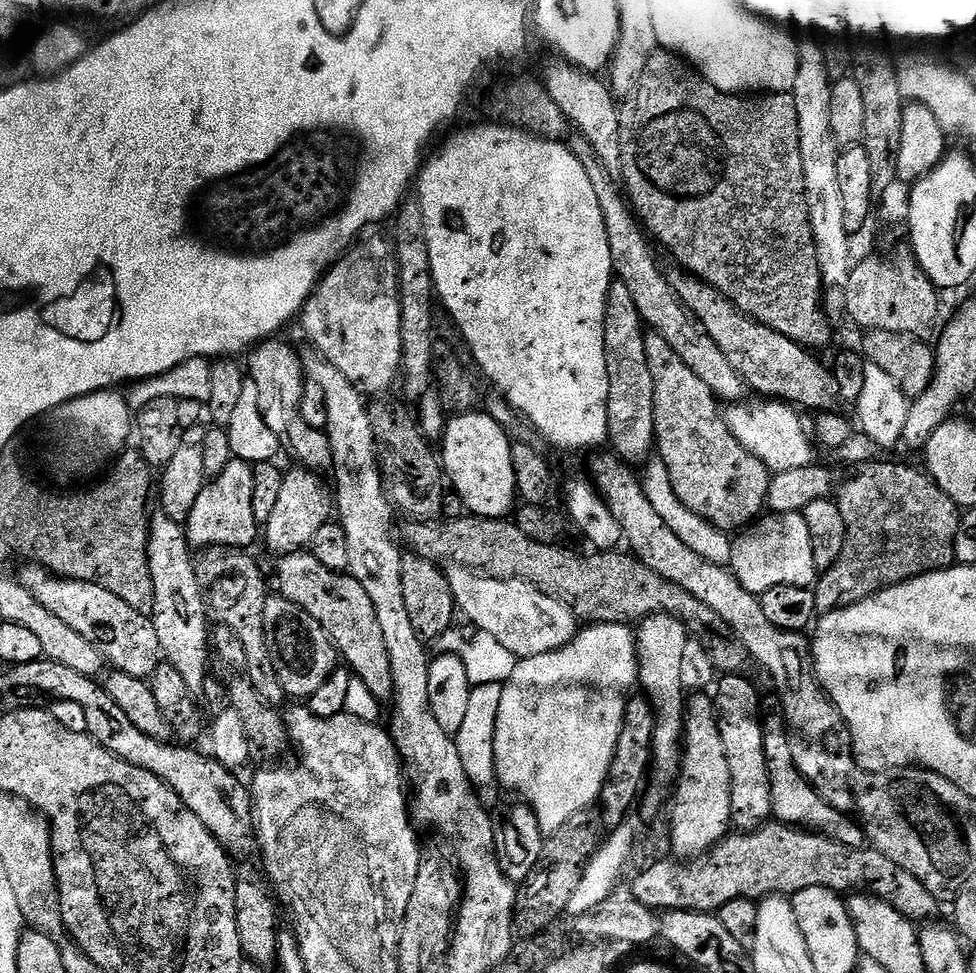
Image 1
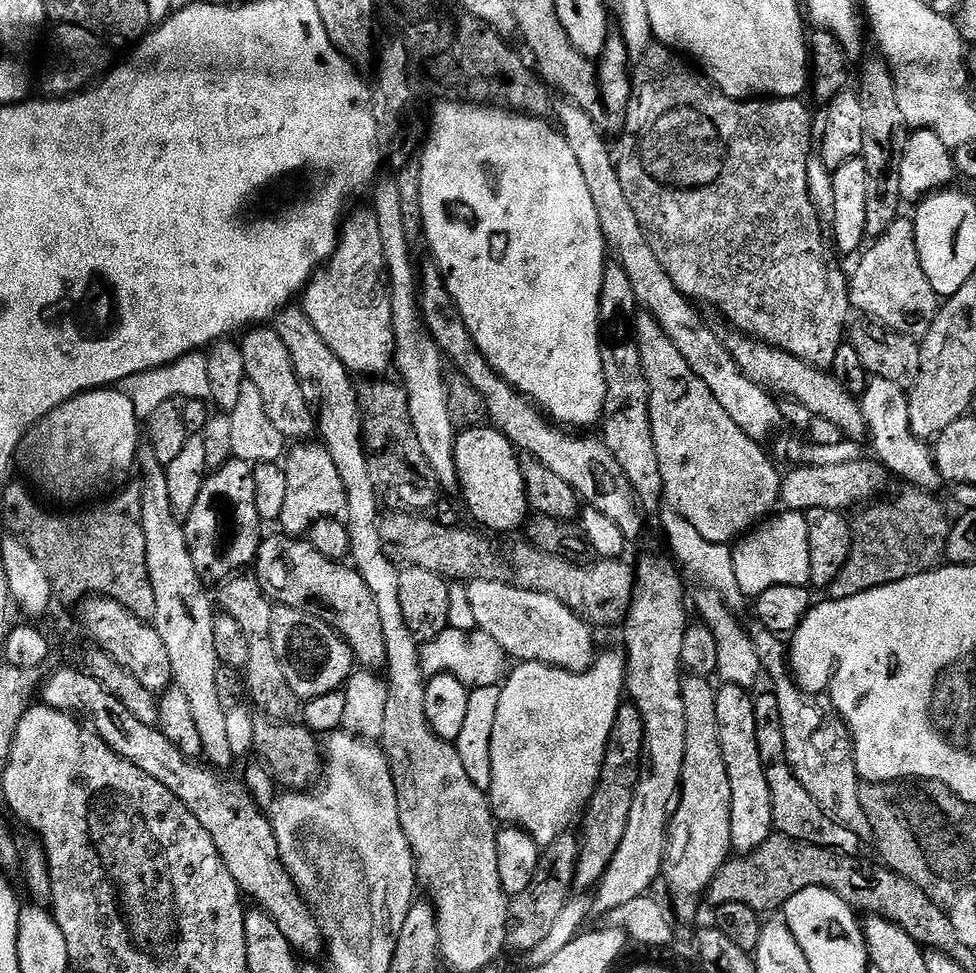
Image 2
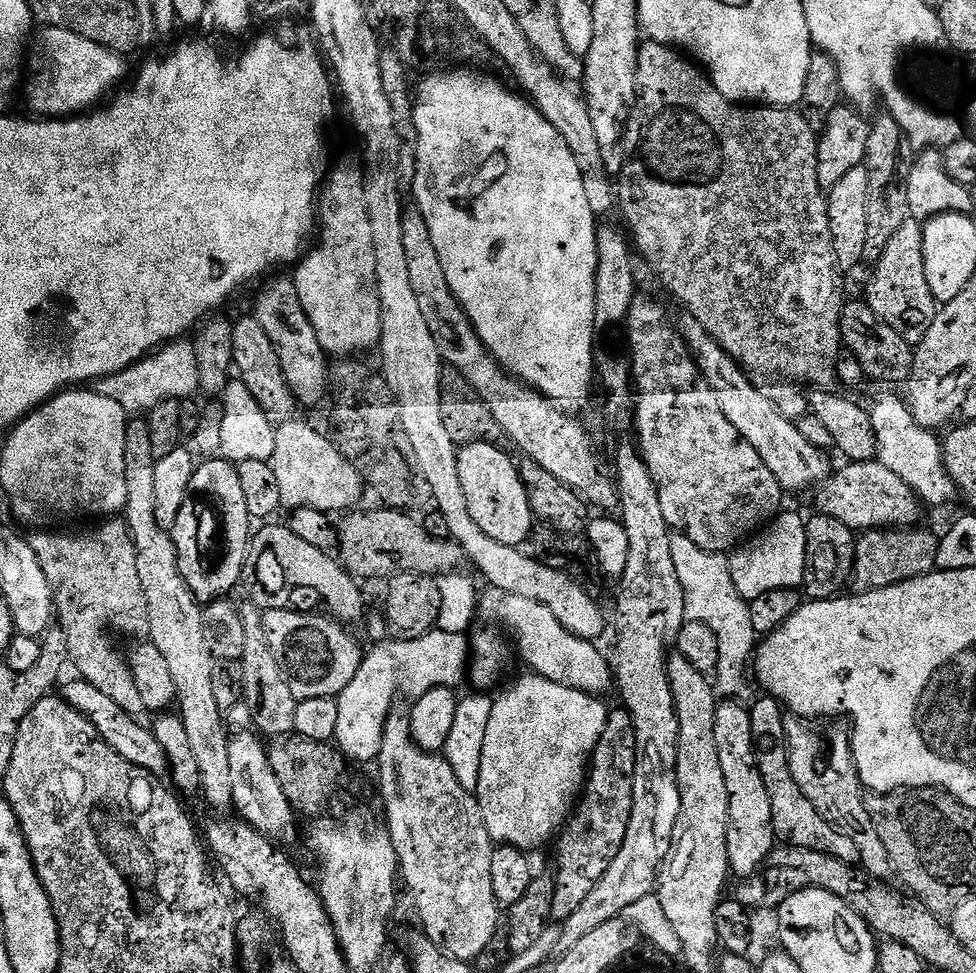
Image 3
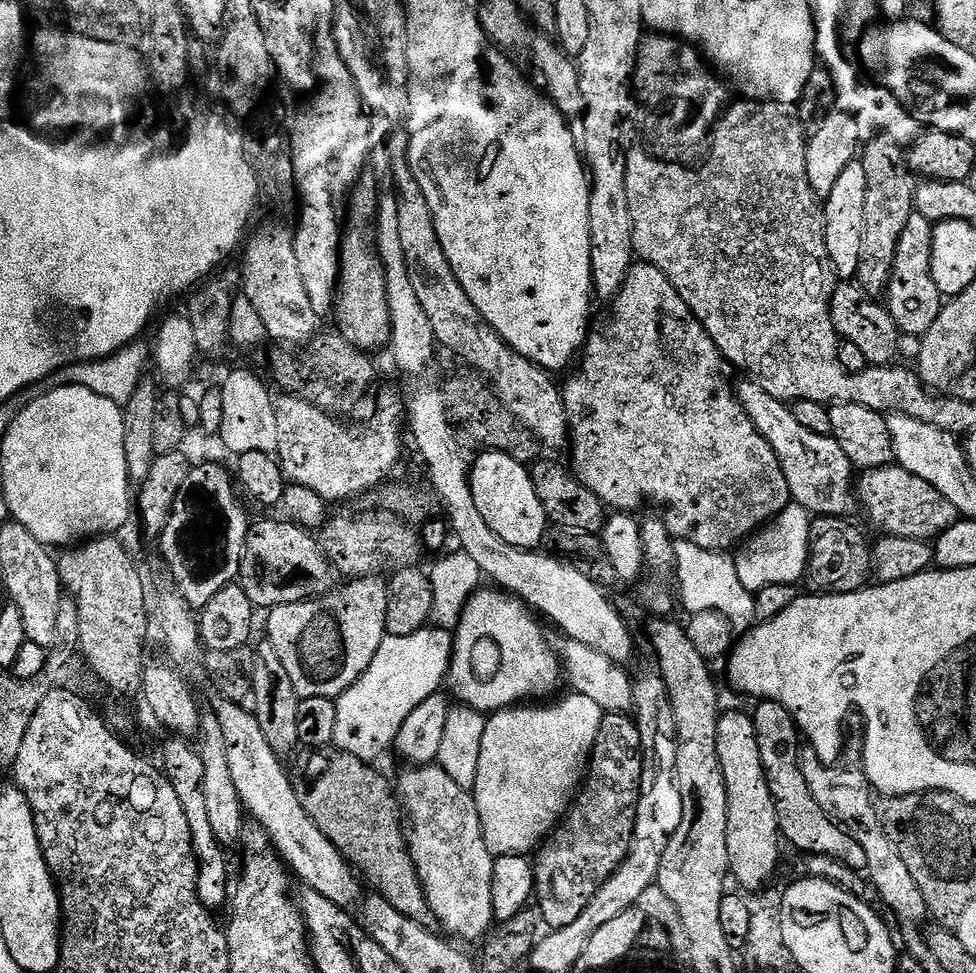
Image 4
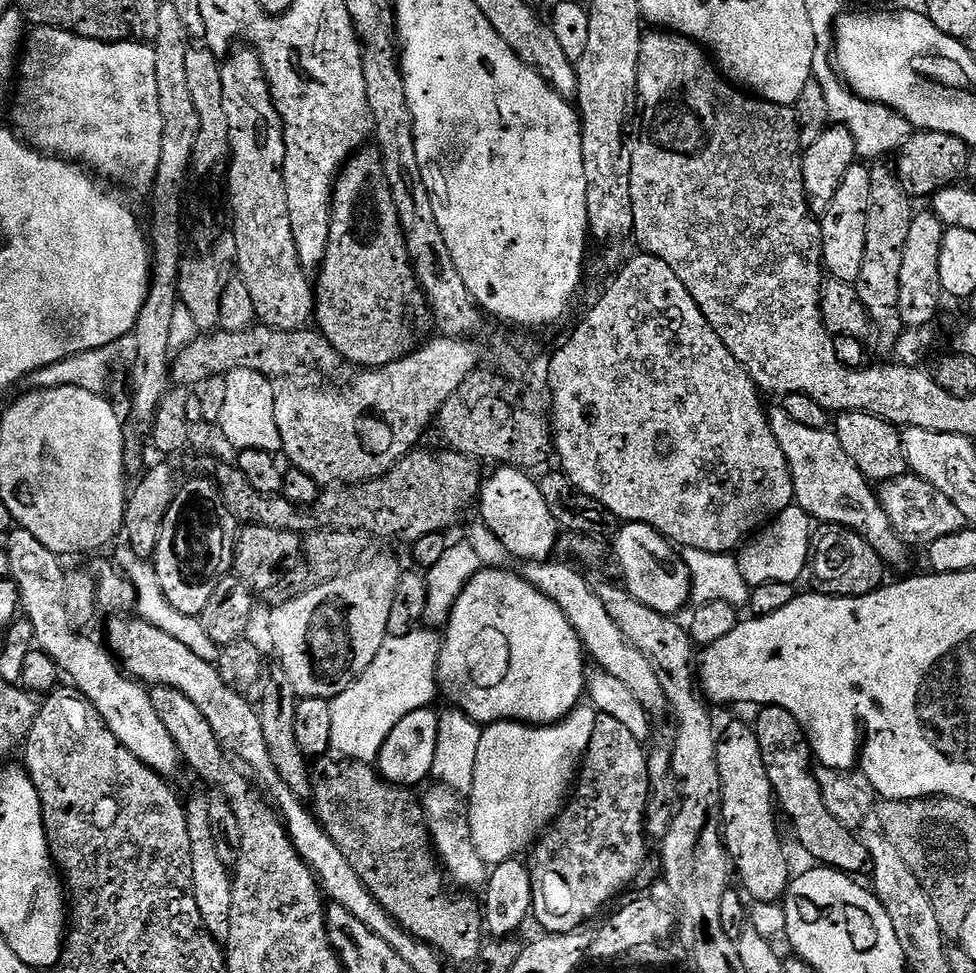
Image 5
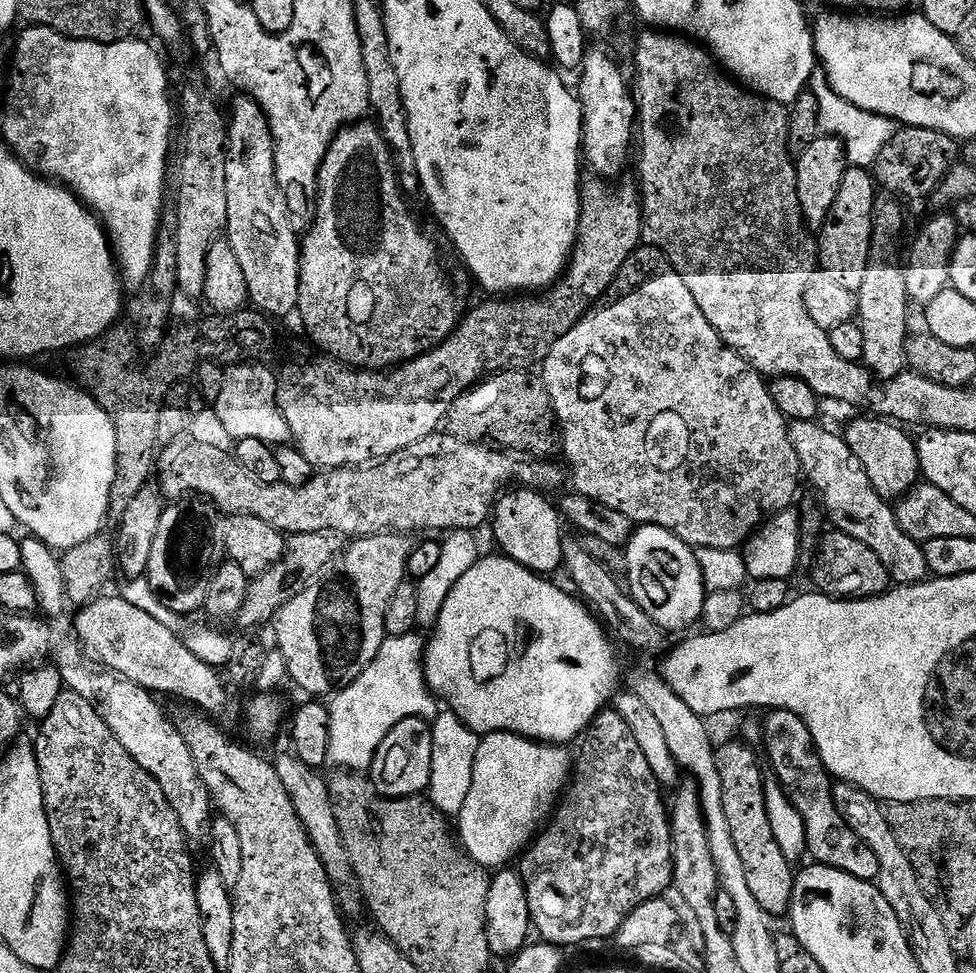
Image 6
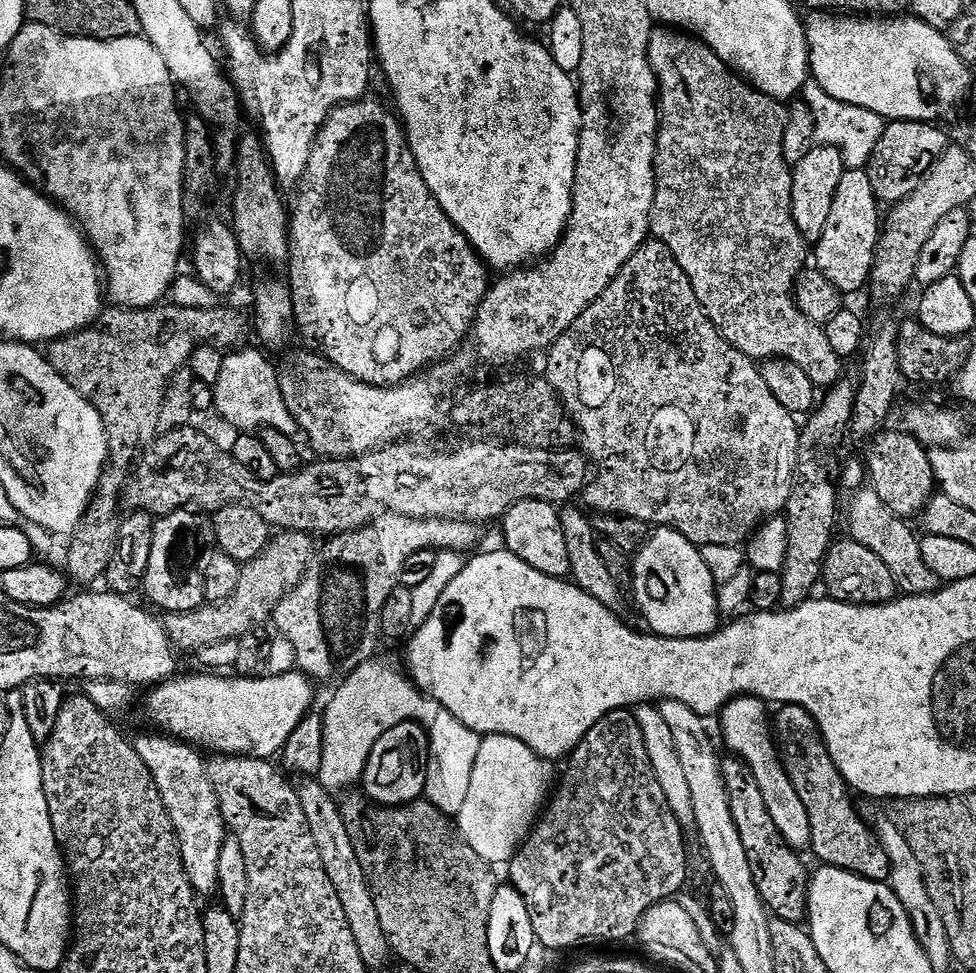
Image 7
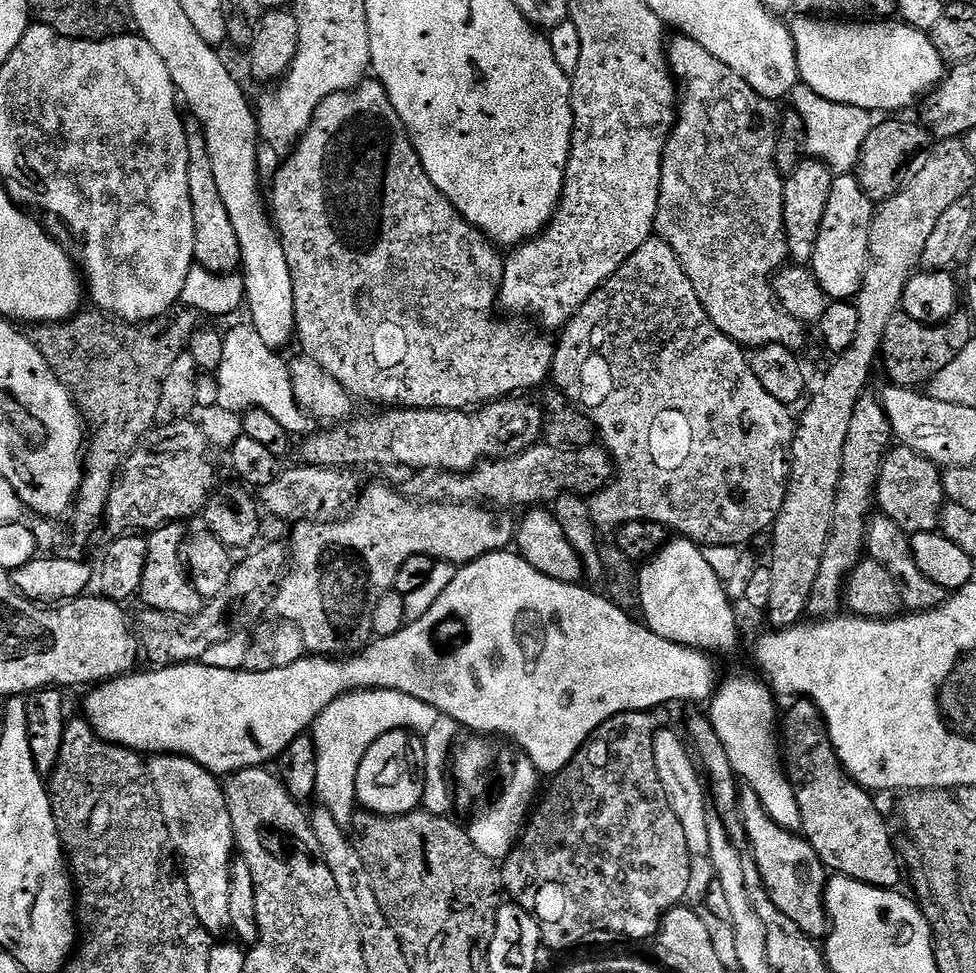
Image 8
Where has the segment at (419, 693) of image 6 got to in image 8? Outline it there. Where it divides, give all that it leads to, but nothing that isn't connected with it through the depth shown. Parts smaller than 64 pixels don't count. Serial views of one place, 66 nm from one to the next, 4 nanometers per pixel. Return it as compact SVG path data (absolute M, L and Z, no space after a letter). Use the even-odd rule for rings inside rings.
M361 688L357 692L346 692L339 696L322 714L310 729L312 740L318 750L318 786L315 799L334 816L334 822L351 825L352 815L358 810L356 779L358 766L366 758L366 750L382 738L382 734L409 731L425 734L433 729L434 722L441 716L434 706L410 698L398 690L385 688Z

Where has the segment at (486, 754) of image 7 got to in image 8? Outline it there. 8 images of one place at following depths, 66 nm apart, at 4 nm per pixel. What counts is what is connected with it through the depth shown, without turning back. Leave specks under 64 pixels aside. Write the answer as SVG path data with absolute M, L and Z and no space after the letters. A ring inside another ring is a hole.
M523 754L517 755L517 757L517 760L512 764L512 769L508 772L508 777L504 780L504 792L497 794L496 801L493 804L485 803L479 809L481 812L473 818L472 825L467 825L466 828L467 834L474 842L477 850L486 854L486 858L497 862L505 860L512 852L516 841L519 840L520 833L524 831L524 825L528 822L528 817L534 807L534 801L538 796L536 787L542 783L540 773L528 761L528 757Z

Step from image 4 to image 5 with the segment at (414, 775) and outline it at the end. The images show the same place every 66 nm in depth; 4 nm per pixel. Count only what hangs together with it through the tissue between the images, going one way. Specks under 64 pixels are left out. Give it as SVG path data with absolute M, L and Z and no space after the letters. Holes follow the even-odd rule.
M444 785L435 787L422 798L425 823L428 826L429 836L432 837L433 849L443 871L454 886L456 884L462 888L481 889L487 883L490 870L474 847L467 801L459 793L450 791Z

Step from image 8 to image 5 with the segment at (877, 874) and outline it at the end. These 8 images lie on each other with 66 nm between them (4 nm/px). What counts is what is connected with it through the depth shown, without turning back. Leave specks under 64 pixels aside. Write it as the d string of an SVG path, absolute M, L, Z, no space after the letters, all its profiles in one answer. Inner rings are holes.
M764 706L754 719L758 747L762 750L762 762L766 762L766 774L770 778L770 786L779 811L788 815L800 844L813 856L817 865L834 868L837 872L857 874L867 873L872 867L872 855L865 844L859 844L842 826L830 810L826 810L826 802L822 798L820 781L814 771L812 746L804 735L802 726L790 710Z

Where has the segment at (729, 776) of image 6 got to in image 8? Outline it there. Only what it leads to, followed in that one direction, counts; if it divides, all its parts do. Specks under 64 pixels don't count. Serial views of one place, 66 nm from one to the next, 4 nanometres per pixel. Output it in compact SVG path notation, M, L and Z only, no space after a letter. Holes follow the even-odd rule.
M744 786L740 789L740 818L744 821L746 844L752 847L751 857L756 861L760 877L769 898L807 936L820 938L826 932L826 909L824 890L830 879L829 869L824 867L820 855L810 846L803 835L788 831L771 820L754 790Z

